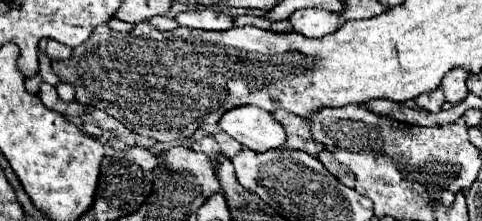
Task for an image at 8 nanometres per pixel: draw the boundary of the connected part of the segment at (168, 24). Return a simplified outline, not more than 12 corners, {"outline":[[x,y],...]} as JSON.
{"outline":[[154,16],[148,22],[158,30],[179,27],[174,18]]}

